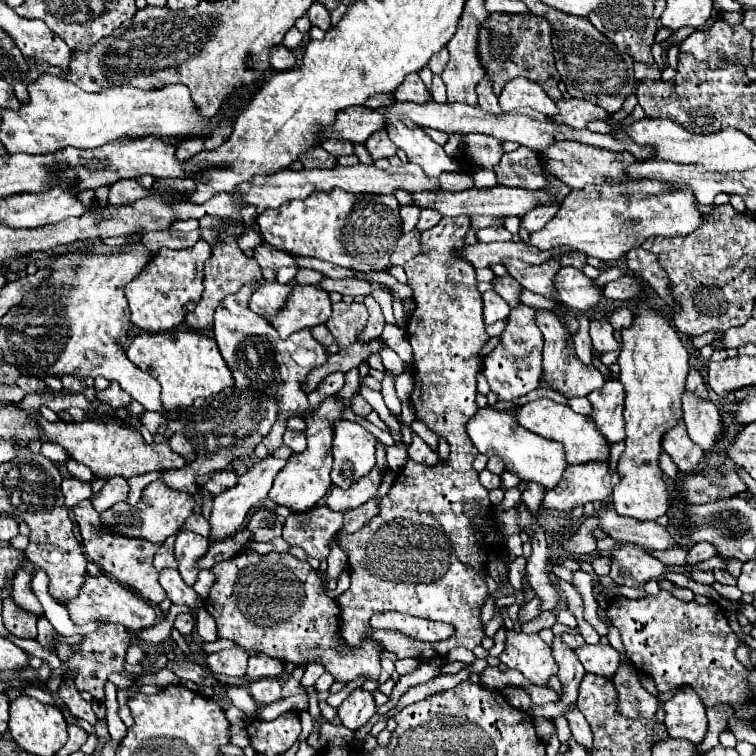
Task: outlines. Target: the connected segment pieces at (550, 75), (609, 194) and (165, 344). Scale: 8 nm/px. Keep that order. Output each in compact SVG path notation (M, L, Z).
M490 14L488 16L488 20L484 22L484 28L480 28L480 60L482 60L484 72L492 76L496 96L500 96L506 82L510 82L512 78L524 76L540 84L554 102L562 98L558 90L560 74L556 72L556 66L554 66L550 36L552 36L552 26L548 24L548 20L538 18L534 14L528 14L528 16Z
M656 180L628 182L616 186L592 186L572 190L558 214L538 232L526 240L528 246L554 252L582 252L602 262L622 258L630 248L640 246L650 236L684 236L700 226L702 214L694 208L692 192L662 190L664 184Z
M158 332L158 334L140 334L132 340L126 350L128 360L140 370L148 372L152 378L162 384L162 404L168 410L188 408L200 396L212 396L220 390L234 384L232 372L222 358L216 340L204 332Z

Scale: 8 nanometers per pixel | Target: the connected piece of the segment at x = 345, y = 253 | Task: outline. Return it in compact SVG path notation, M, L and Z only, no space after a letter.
M334 190L330 194L314 192L306 200L292 200L276 210L266 210L258 216L258 228L264 242L292 256L312 256L356 272L378 272L390 268L390 256L402 236L402 218L400 204L394 196L356 196L352 192Z

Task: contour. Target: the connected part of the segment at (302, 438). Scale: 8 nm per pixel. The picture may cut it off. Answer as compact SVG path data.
M288 428L284 434L284 444L290 446L294 452L304 452L306 450L306 432L298 432Z

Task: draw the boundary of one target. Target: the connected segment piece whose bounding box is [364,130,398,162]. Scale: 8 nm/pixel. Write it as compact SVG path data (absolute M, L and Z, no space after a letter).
M378 130L378 132L374 132L368 140L366 140L366 150L368 150L368 154L372 156L372 160L376 162L376 160L380 160L380 158L392 158L394 154L396 154L396 146L388 140L388 134L384 134L382 130Z

